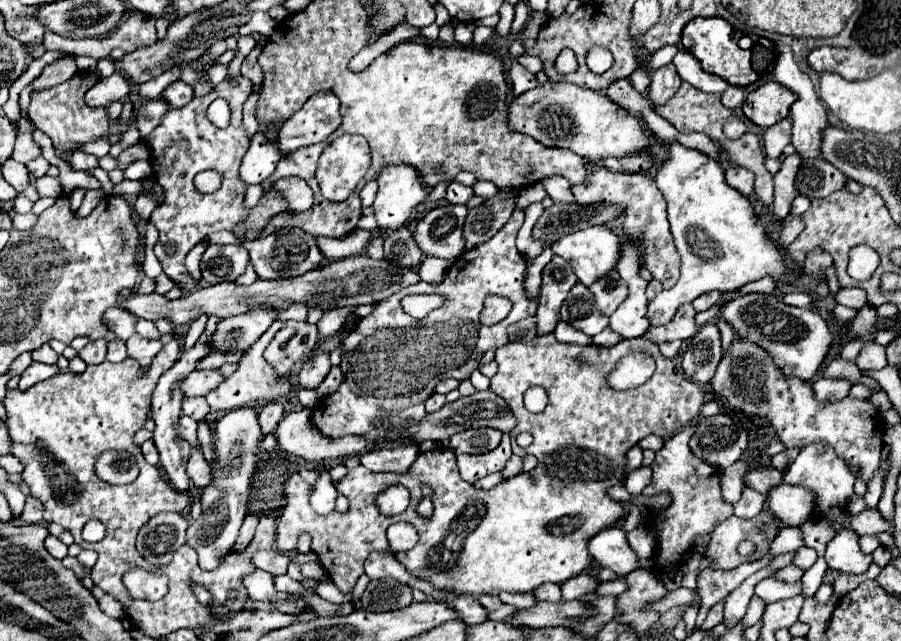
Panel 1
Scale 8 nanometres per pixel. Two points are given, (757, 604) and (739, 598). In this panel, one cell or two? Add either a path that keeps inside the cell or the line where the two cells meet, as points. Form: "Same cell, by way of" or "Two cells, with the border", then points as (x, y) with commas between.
Two cells, with the border (739, 625), (741, 622), (741, 618), (743, 618), (743, 616), (745, 616), (745, 612), (747, 612), (749, 600), (751, 600), (751, 598), (754, 595)

